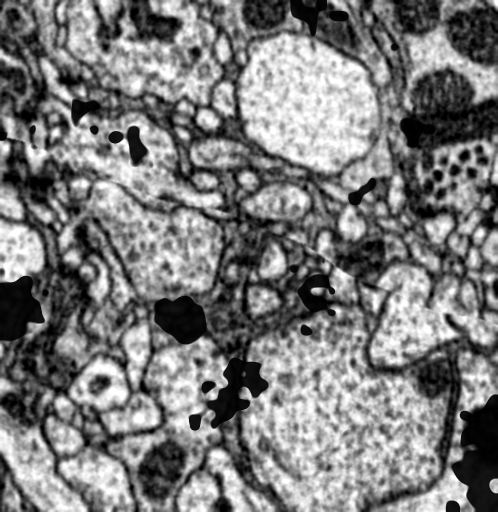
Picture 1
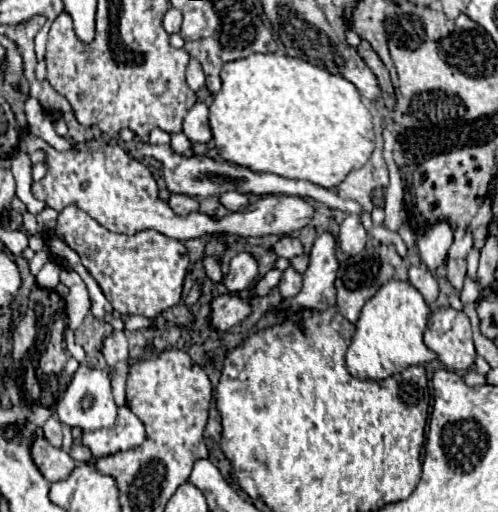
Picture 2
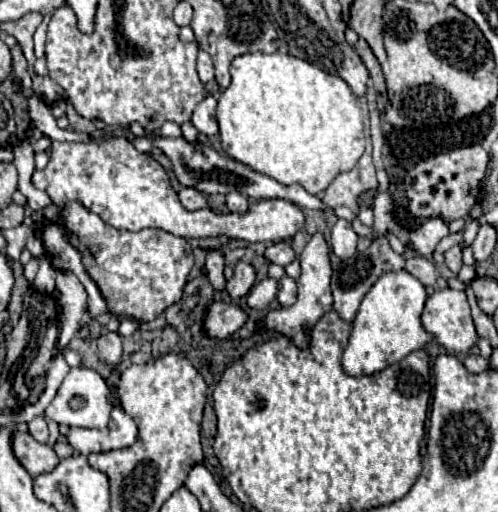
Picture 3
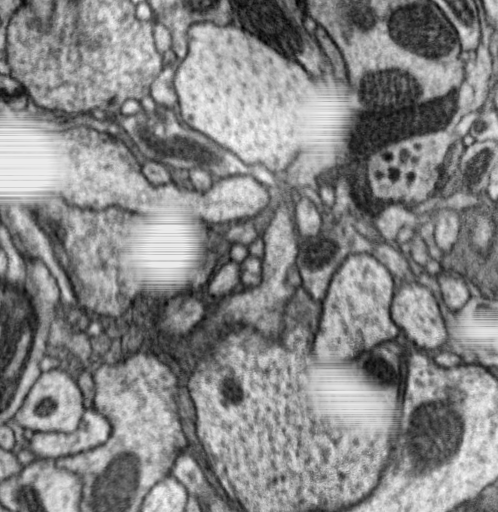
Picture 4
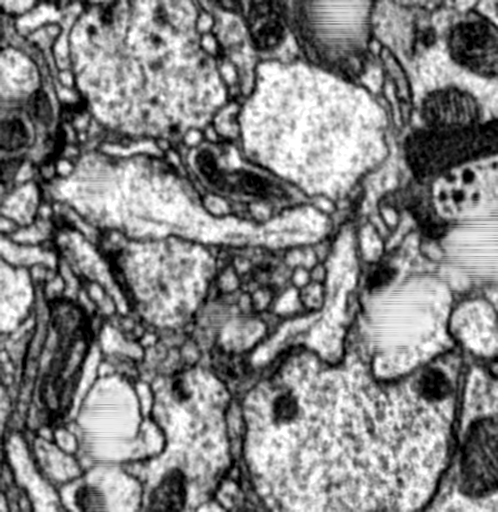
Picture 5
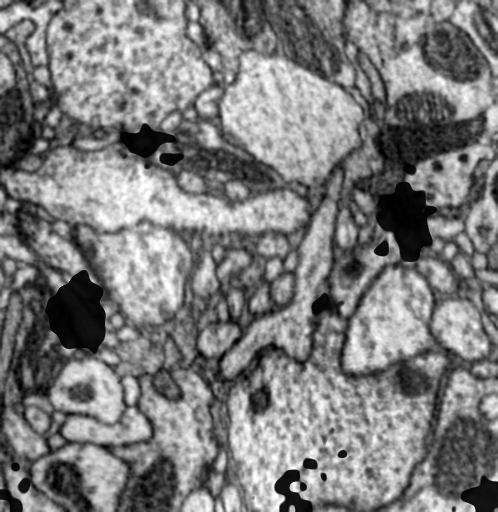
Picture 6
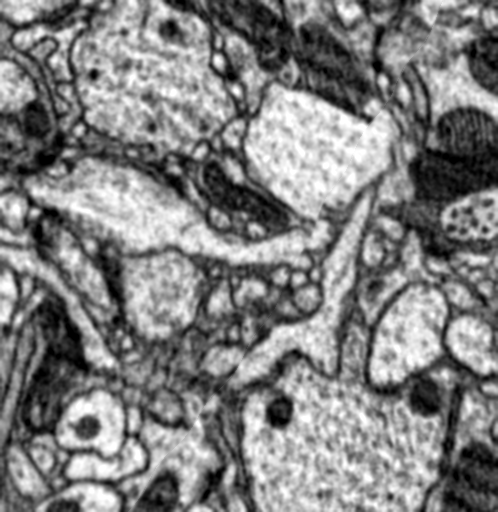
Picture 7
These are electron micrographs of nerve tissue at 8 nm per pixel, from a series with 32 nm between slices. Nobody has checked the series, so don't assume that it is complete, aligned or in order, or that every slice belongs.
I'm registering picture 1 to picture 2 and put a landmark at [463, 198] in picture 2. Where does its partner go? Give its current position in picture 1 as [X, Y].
[468, 188]

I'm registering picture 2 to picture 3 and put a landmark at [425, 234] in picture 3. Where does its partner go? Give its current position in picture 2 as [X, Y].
[432, 240]

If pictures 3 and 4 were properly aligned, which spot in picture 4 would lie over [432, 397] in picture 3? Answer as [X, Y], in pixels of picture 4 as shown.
[403, 389]

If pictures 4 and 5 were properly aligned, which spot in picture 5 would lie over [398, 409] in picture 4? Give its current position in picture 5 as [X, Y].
[455, 423]

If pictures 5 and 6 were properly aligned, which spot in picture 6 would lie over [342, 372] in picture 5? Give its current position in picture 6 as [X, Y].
[309, 366]

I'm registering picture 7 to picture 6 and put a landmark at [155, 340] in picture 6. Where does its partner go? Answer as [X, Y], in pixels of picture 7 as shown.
[161, 360]

